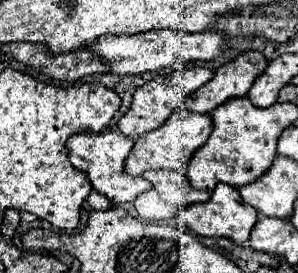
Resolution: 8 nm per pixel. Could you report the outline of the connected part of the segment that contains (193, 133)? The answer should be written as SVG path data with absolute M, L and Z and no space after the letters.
M182 105L166 119L166 123L162 127L150 131L150 133L144 133L136 139L132 151L126 157L126 173L142 175L148 169L176 169L176 171L186 173L194 151L198 151L208 141L210 133L212 133L210 115L192 113Z

